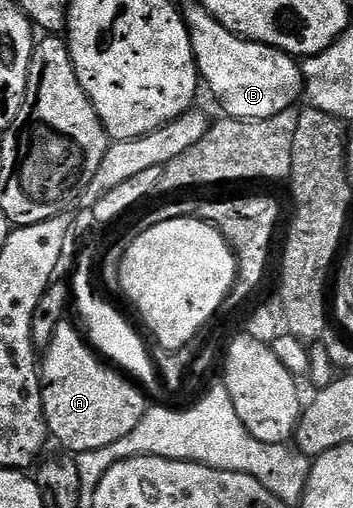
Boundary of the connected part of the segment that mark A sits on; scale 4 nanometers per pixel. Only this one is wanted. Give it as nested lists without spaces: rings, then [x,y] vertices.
[[[59,323],[42,353],[39,393],[50,439],[68,448],[68,453],[82,454],[101,450],[101,446],[109,446],[117,442],[117,438],[125,438],[125,434],[141,422],[149,401],[126,375],[120,374],[96,355],[78,327],[75,329],[67,323]]]

